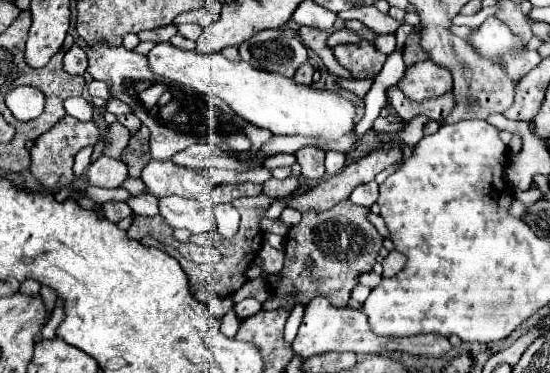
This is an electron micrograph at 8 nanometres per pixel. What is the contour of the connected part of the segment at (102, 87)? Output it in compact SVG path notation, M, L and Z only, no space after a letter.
M90 81L88 83L88 93L92 97L102 97L102 99L110 99L110 91L108 91L108 85L104 81Z

